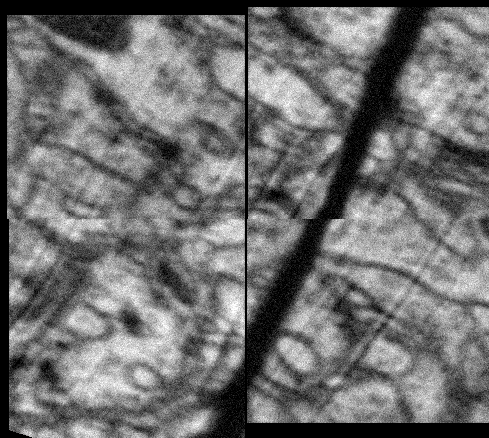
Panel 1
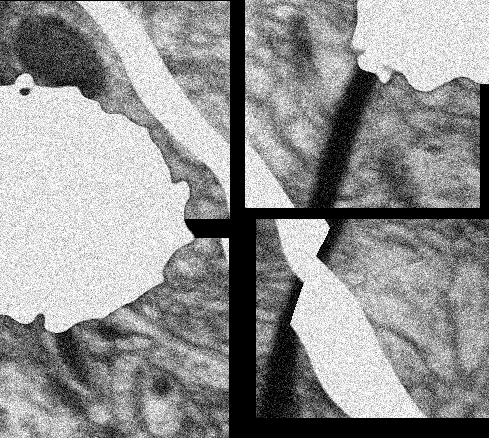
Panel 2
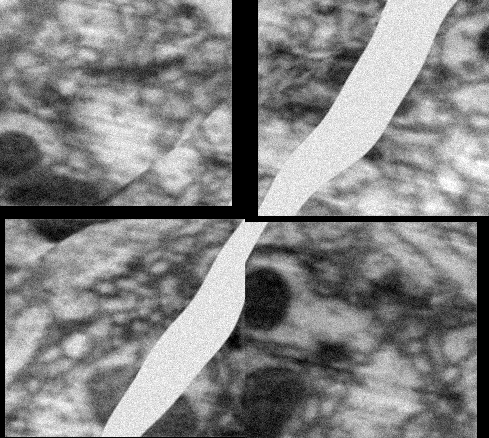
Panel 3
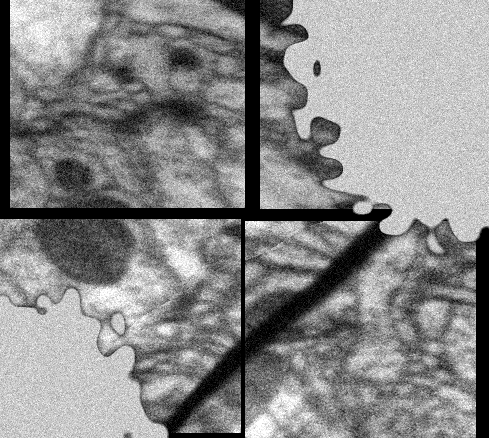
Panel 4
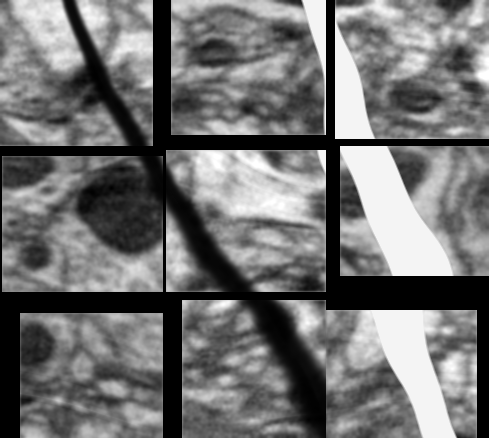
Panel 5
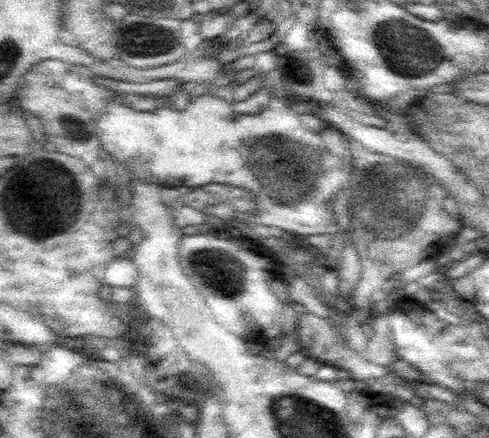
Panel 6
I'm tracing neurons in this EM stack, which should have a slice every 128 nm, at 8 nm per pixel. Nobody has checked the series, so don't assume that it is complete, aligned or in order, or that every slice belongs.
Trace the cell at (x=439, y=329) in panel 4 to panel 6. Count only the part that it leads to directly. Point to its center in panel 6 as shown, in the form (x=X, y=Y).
(x=382, y=350)

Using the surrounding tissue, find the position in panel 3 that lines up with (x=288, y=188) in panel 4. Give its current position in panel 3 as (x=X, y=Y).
(x=270, y=133)

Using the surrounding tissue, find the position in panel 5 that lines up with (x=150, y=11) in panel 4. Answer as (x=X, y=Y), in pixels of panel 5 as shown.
(x=186, y=5)

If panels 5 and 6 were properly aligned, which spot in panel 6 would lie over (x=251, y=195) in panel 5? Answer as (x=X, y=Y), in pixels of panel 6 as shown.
(x=212, y=159)

